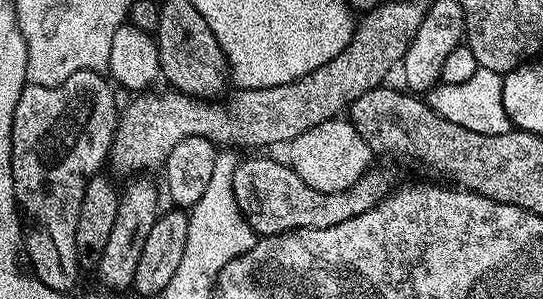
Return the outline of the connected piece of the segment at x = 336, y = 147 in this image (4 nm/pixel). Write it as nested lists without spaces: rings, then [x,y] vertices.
[[[345,117],[328,119],[313,129],[307,129],[307,133],[299,133],[299,137],[288,144],[287,151],[287,162],[293,171],[299,173],[311,189],[319,189],[323,193],[335,193],[355,185],[355,181],[359,181],[359,177],[363,177],[371,167],[368,145]]]

